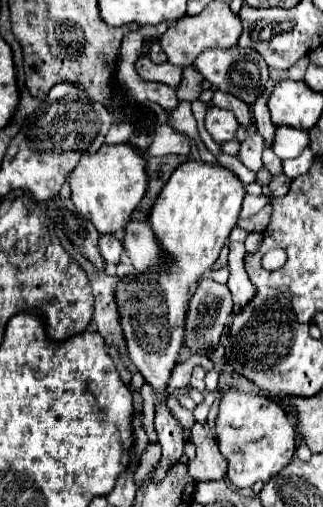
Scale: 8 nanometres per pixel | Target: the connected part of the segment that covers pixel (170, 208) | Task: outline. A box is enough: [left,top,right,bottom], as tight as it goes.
[117,159,245,483]

